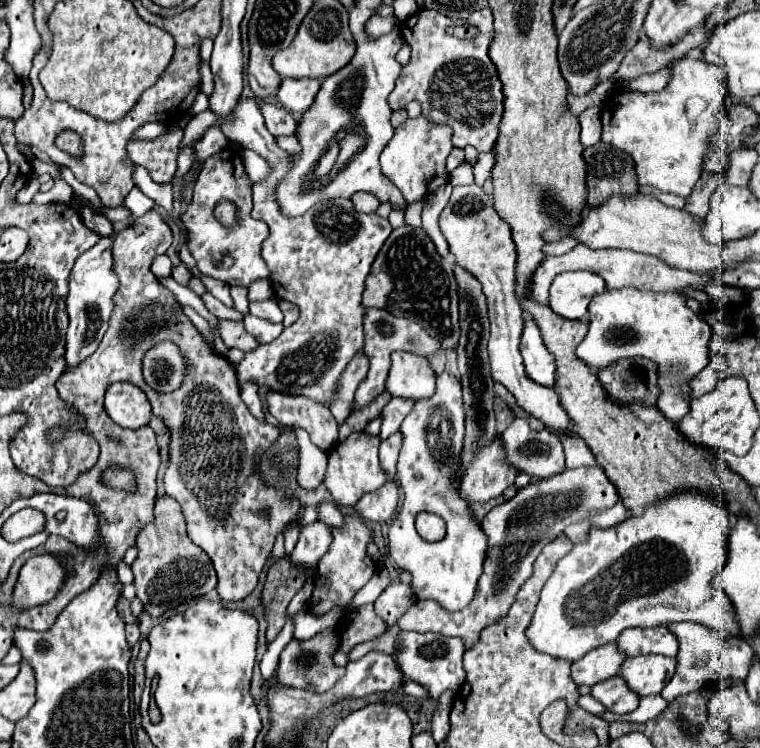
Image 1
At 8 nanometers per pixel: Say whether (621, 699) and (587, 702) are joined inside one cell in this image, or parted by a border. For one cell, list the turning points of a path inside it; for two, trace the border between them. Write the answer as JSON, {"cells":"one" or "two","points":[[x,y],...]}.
{"cells":"two","points":[[591,694],[608,711]]}

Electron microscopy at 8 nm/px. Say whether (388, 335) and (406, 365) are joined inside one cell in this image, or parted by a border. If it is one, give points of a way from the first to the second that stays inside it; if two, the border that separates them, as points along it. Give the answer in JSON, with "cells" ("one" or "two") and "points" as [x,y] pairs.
{"cells":"two","points":[[385,383],[388,376],[388,369],[391,367],[391,354],[393,352],[405,351],[410,352],[412,355],[420,356],[422,359],[429,359]]}

